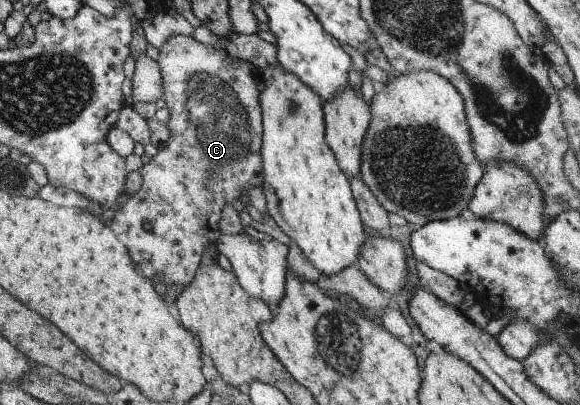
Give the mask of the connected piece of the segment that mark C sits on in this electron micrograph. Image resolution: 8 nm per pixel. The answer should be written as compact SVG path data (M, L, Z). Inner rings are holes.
M175 34L169 36L158 49L158 58L156 62L160 67L160 74L162 79L162 92L165 100L165 108L169 112L169 119L167 120L166 128L169 130L170 138L159 149L158 153L153 156L147 164L144 164L138 169L140 176L142 176L142 184L140 188L136 188L136 192L130 194L127 200L124 200L122 206L118 208L113 218L114 233L118 236L120 244L128 244L128 252L132 252L132 264L138 266L138 270L144 276L158 276L164 278L167 285L179 284L185 287L195 275L201 254L203 250L210 244L211 241L218 238L219 220L221 217L221 210L225 204L232 204L233 201L238 200L239 190L244 188L248 190L249 186L260 185L262 182L262 165L260 156L261 147L261 108L259 105L258 91L255 87L255 70L250 70L250 66L246 66L244 62L234 57L232 50L229 49L215 49L211 46L204 46L196 42L191 36Z

